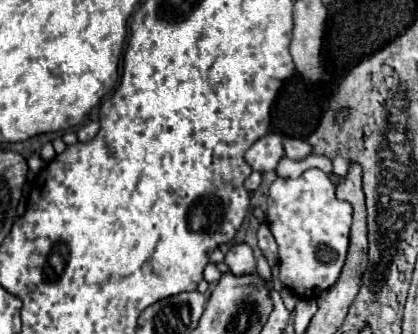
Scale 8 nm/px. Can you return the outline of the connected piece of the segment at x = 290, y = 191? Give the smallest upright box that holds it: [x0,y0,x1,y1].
[267,168,351,299]

